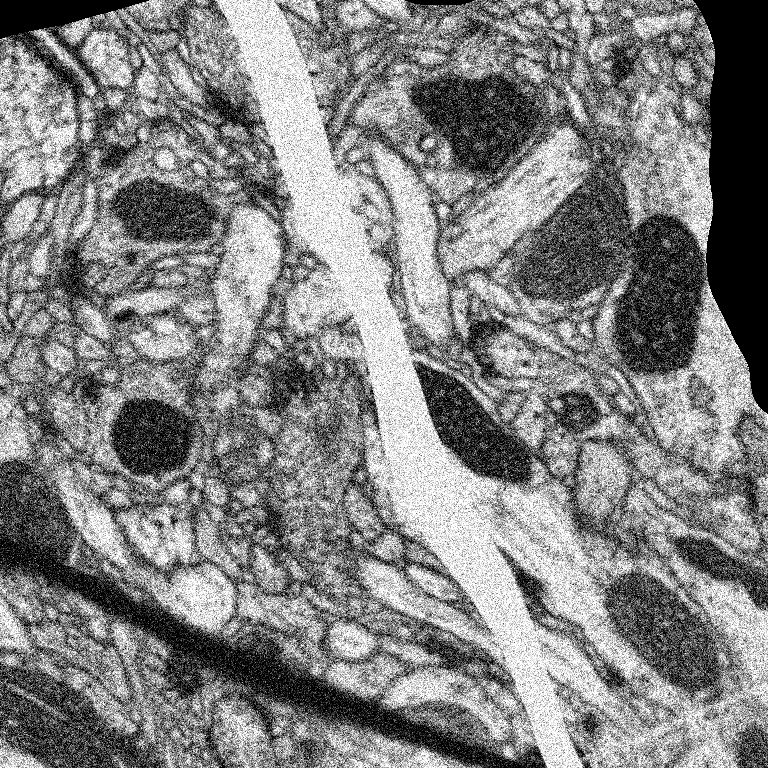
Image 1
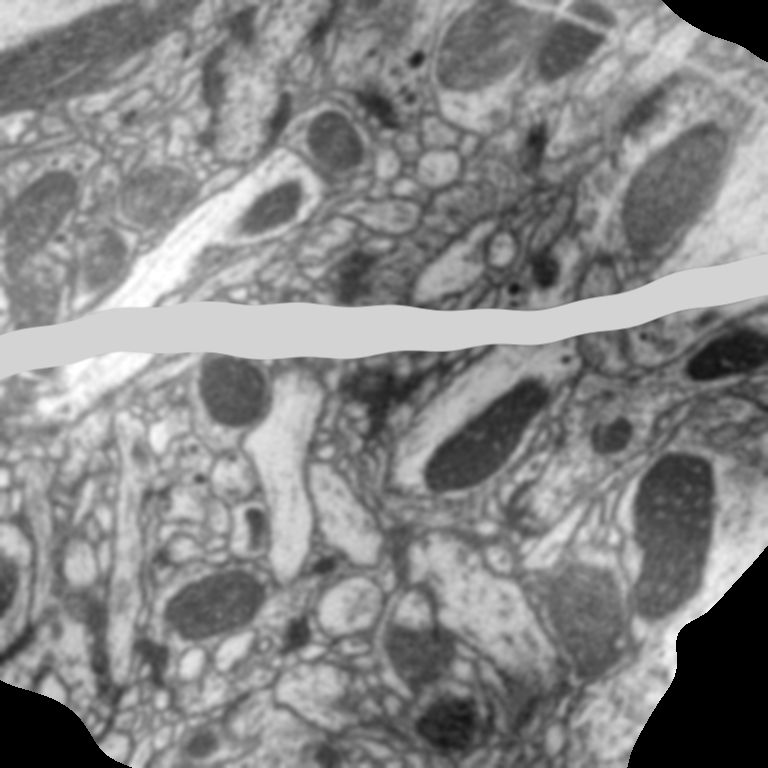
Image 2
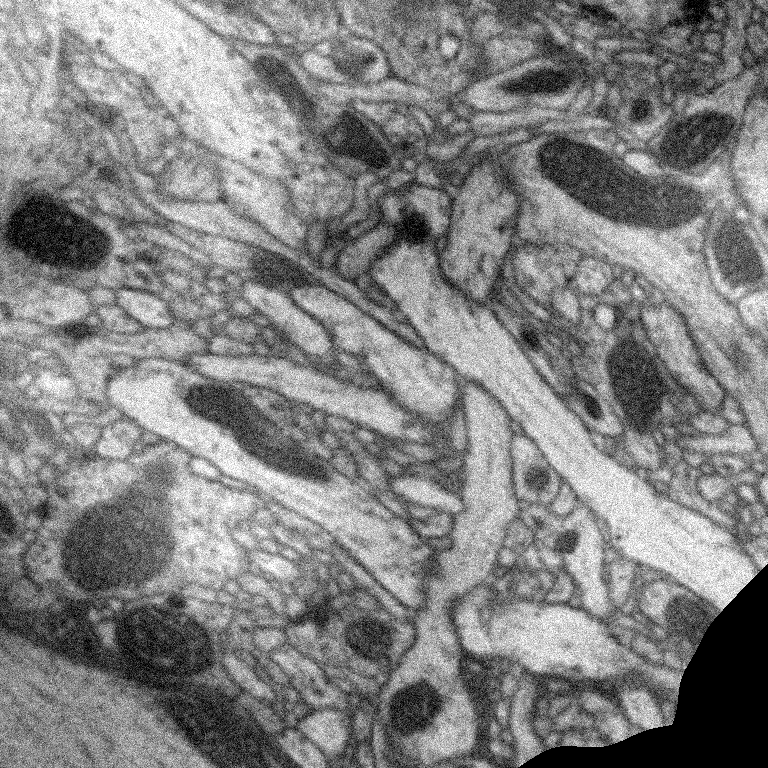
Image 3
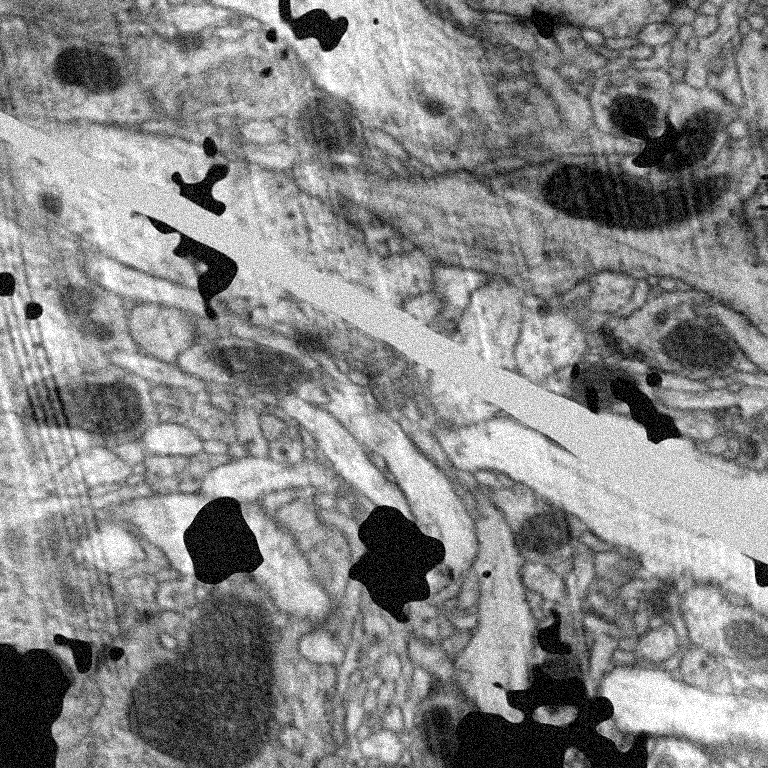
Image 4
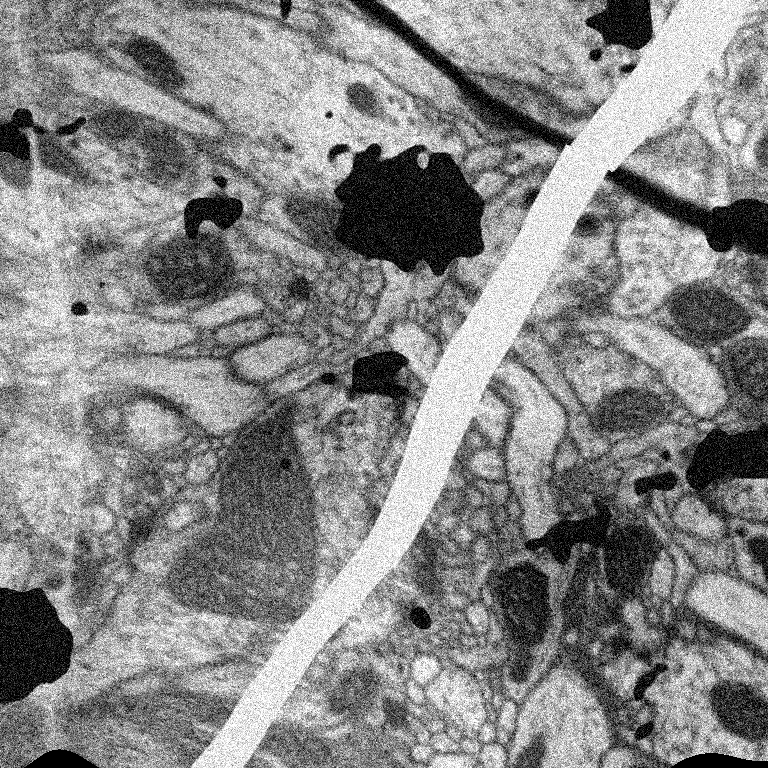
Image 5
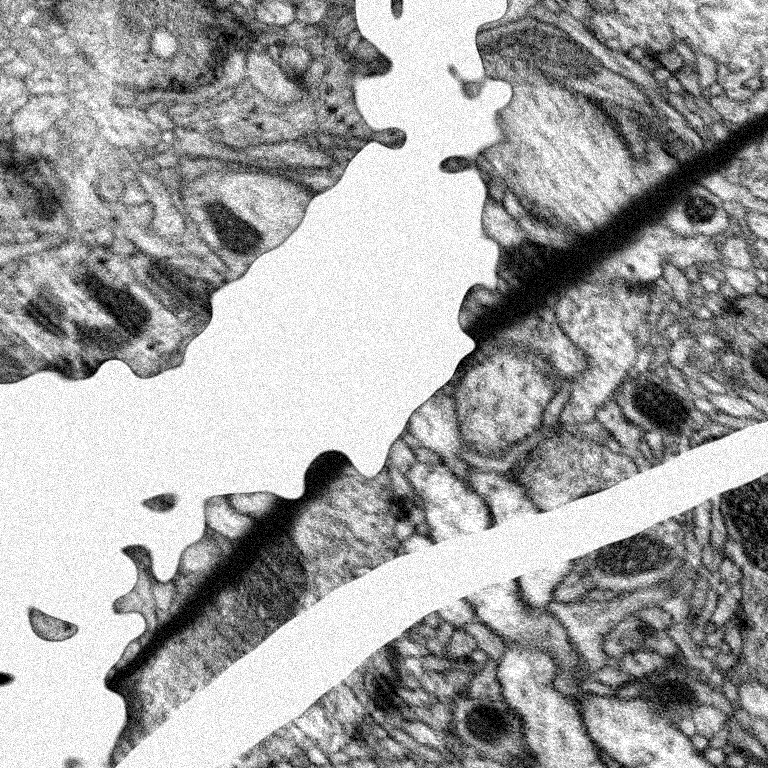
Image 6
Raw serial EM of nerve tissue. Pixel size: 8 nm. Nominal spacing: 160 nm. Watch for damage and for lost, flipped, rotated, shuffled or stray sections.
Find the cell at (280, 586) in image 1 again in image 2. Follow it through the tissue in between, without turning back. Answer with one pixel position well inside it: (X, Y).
(311, 250)

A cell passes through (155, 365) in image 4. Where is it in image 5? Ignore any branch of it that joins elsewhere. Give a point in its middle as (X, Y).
(300, 254)

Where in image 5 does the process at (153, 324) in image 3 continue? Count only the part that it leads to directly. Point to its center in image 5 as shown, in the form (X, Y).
(238, 305)

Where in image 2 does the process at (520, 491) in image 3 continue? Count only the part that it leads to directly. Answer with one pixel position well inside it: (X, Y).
(233, 479)

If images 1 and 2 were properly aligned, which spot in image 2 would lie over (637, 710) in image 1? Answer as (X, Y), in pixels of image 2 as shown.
(660, 81)

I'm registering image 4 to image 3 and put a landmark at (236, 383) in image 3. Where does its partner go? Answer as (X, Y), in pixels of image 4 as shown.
(287, 490)

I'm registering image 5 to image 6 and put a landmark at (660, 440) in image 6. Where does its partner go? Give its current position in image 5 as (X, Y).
(697, 348)

